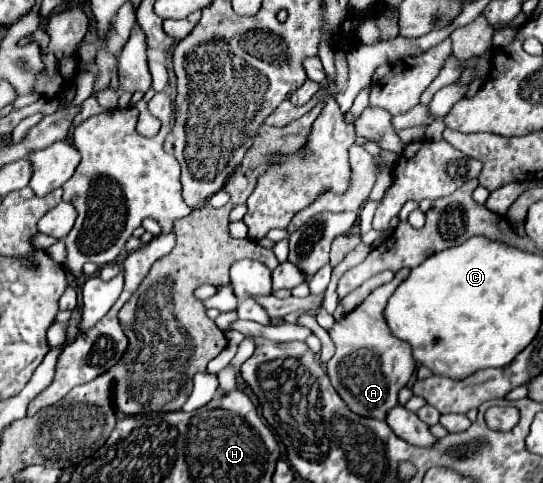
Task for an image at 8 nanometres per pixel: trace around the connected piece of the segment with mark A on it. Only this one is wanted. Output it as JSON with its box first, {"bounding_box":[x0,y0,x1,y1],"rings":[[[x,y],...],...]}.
{"bounding_box":[326,269,416,419],"rings":[[[400,269],[390,283],[374,289],[362,305],[346,313],[342,321],[336,321],[334,327],[330,329],[336,353],[326,363],[326,371],[338,395],[358,415],[384,419],[386,411],[398,405],[398,391],[410,381],[416,369],[410,343],[396,339],[384,319],[388,299],[392,297],[394,289],[408,277],[408,273],[410,269]]]}

